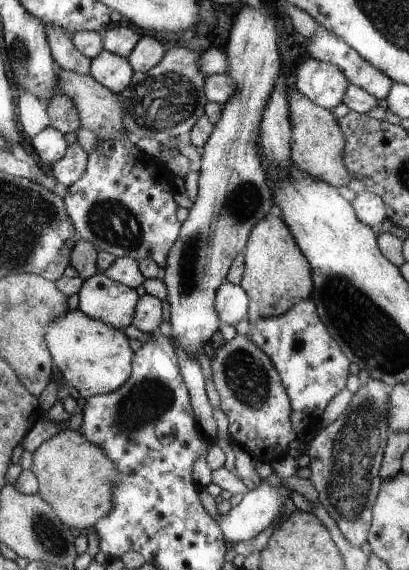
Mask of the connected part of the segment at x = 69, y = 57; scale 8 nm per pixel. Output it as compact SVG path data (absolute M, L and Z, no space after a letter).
M48 25L46 34L59 68L84 72L91 68L91 60L75 46L71 32L63 30L62 27Z

